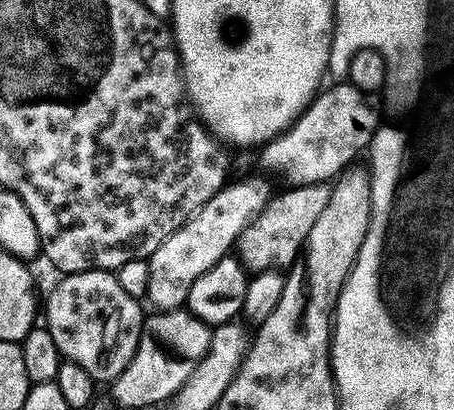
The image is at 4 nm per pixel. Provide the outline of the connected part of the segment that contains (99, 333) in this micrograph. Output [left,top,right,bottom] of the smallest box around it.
[43,271,143,384]

